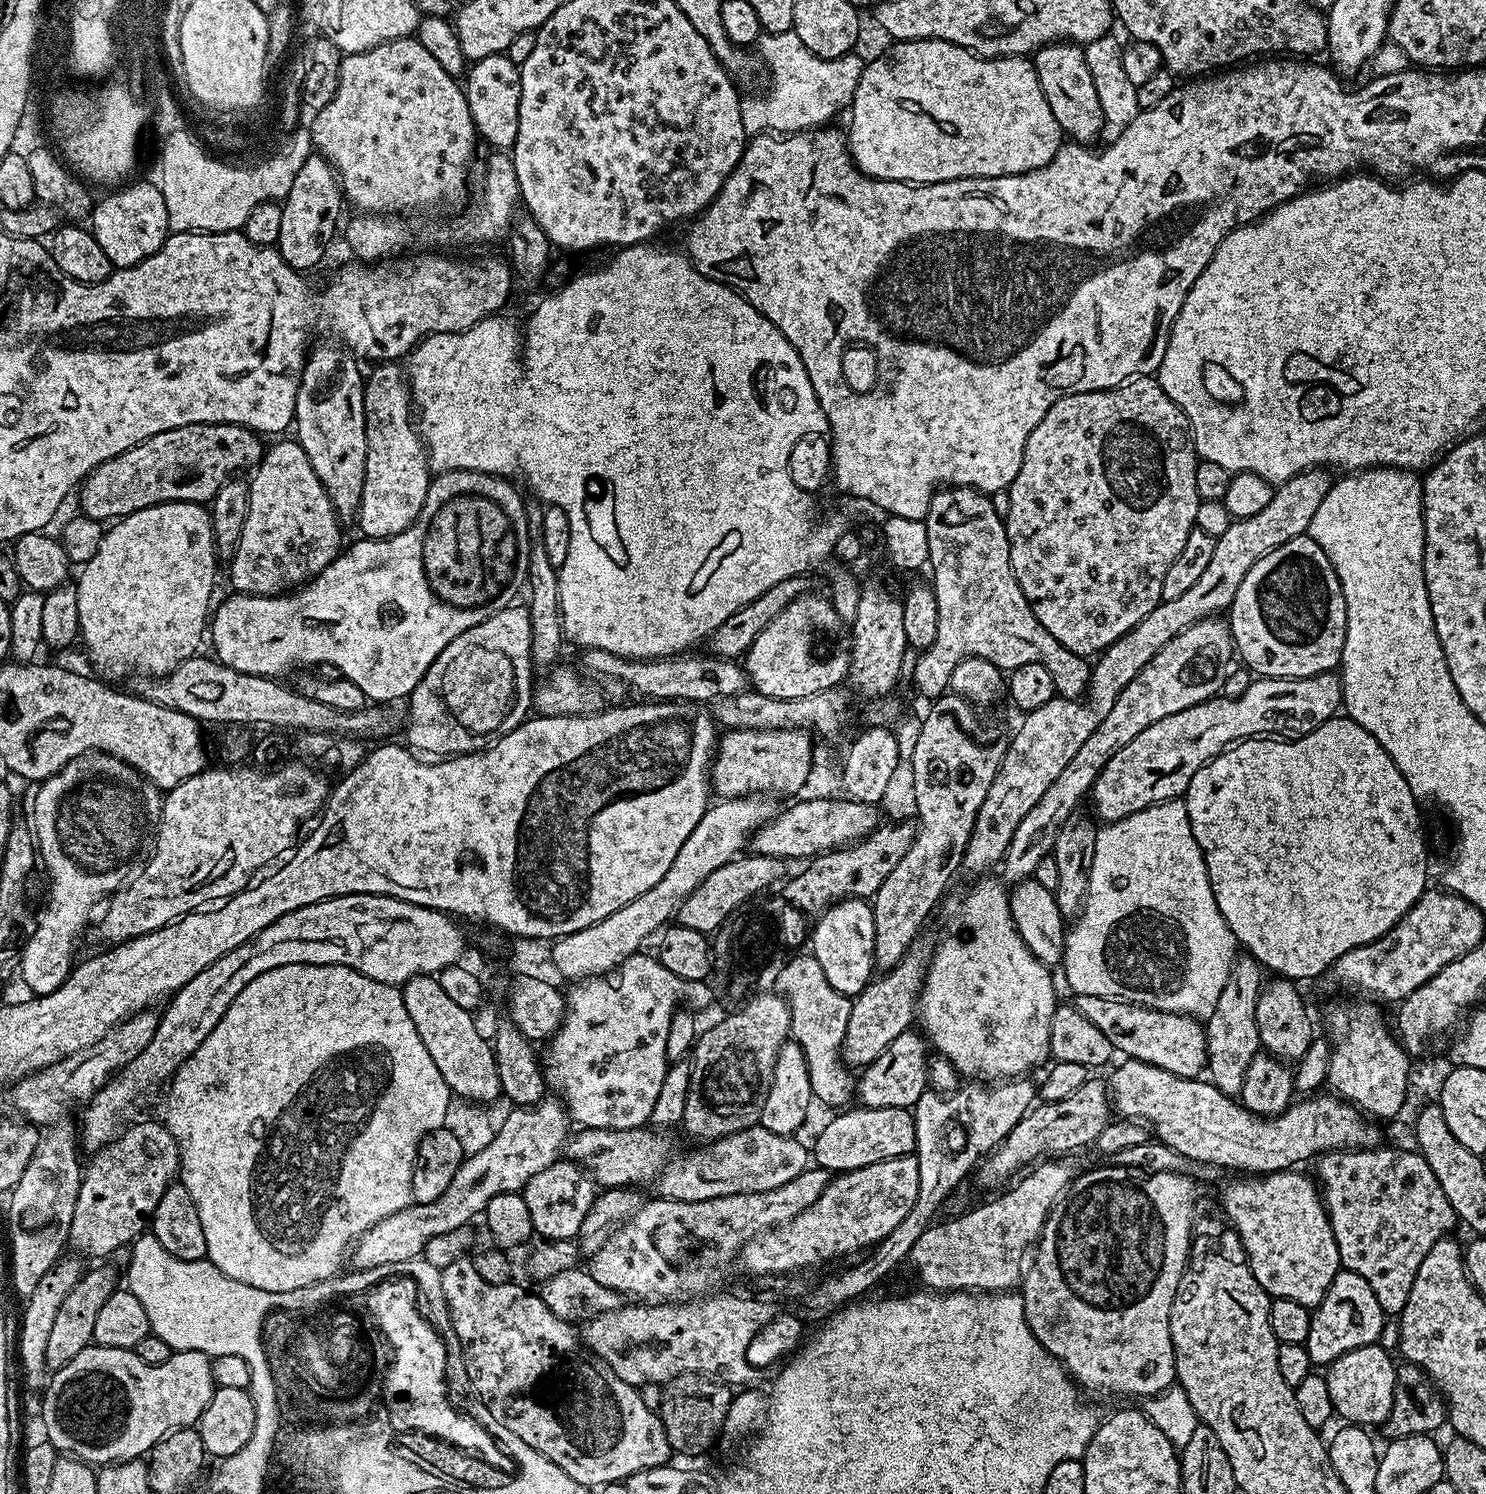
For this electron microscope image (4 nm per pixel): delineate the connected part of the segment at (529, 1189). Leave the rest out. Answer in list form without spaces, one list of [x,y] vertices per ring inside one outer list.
[[[561,1158],[546,1166],[546,1170],[534,1174],[530,1182],[526,1182],[523,1198],[530,1209],[530,1222],[533,1233],[537,1237],[549,1240],[575,1240],[578,1230],[582,1230],[582,1222],[594,1202],[598,1185],[578,1164],[567,1158]]]

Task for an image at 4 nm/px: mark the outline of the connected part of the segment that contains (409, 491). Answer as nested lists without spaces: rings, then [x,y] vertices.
[[[380,362],[371,373],[367,373],[364,381],[364,409],[366,410],[366,482],[362,488],[362,502],[358,513],[358,525],[365,537],[370,540],[385,540],[394,534],[402,534],[416,521],[422,506],[426,502],[426,494],[430,483],[430,461],[428,449],[417,425],[414,423],[414,401],[410,395],[410,384],[406,372],[399,363]]]

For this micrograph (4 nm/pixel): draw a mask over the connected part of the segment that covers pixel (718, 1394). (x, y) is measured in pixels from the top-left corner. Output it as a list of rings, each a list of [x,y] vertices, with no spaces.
[[[680,1376],[672,1381],[666,1392],[662,1419],[673,1453],[704,1452],[716,1439],[721,1439],[733,1395],[729,1385],[712,1376]]]

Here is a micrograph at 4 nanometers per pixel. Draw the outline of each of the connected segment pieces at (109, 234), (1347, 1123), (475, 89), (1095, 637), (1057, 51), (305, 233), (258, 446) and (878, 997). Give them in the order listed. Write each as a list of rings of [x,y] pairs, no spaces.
[[[159,183],[128,184],[109,196],[104,196],[92,205],[90,230],[98,238],[106,258],[110,258],[113,269],[129,268],[154,254],[166,242],[170,234],[166,198],[162,198]]]
[[[1125,1059],[1120,1063],[1124,1064],[1118,1065],[1112,1072],[1112,1084],[1110,1080],[1110,1104],[1115,1111],[1116,1108],[1120,1111],[1117,1113],[1121,1117],[1143,1122],[1154,1133],[1157,1141],[1168,1144],[1179,1154],[1197,1162],[1222,1166],[1233,1173],[1240,1172],[1236,1174],[1287,1172],[1295,1169],[1299,1160],[1311,1161],[1333,1150],[1374,1148],[1381,1143],[1381,1125],[1335,1094],[1312,1094],[1297,1099],[1288,1105],[1285,1112],[1279,1112],[1276,1116],[1256,1116],[1247,1112],[1233,1097],[1222,1094],[1222,1090],[1215,1088],[1207,1079],[1175,1076],[1170,1074],[1170,1070],[1150,1066],[1141,1060]]]
[[[506,54],[487,56],[467,69],[467,80],[468,84],[463,85],[464,96],[468,99],[479,139],[483,143],[485,140],[492,150],[511,150],[518,138],[518,106],[522,102],[519,67],[510,62]]]
[[[1138,376],[1117,388],[1103,388],[1097,392],[1075,392],[1055,400],[1046,410],[1042,422],[1030,430],[1030,438],[1026,438],[1026,450],[1022,454],[1022,466],[1014,478],[1014,482],[1007,488],[1008,514],[1006,525],[1009,538],[1010,566],[1014,576],[1022,588],[1022,592],[1029,600],[1038,622],[1062,642],[1062,646],[1073,650],[1096,648],[1103,650],[1126,634],[1154,606],[1160,604],[1162,594],[1162,578],[1166,578],[1166,570],[1178,558],[1182,546],[1186,546],[1186,538],[1190,538],[1196,527],[1196,515],[1200,505],[1198,486],[1194,486],[1194,470],[1198,463],[1196,446],[1192,443],[1192,434],[1188,426],[1186,414],[1168,397],[1166,390],[1162,390],[1159,379],[1152,376]]]
[[[1071,42],[1047,44],[1045,48],[1036,49],[1031,62],[1036,67],[1038,86],[1042,86],[1042,94],[1046,94],[1046,103],[1049,104],[1061,133],[1076,142],[1092,142],[1088,140],[1105,130],[1106,123],[1098,104],[1090,69],[1086,66],[1084,48]]]
[[[319,154],[308,156],[302,170],[294,176],[288,195],[282,200],[282,234],[278,234],[278,251],[290,267],[312,268],[328,252],[328,243],[340,220],[342,189],[340,177],[327,158]]]
[[[241,424],[178,426],[102,462],[79,485],[79,511],[92,520],[115,522],[138,510],[166,502],[207,505],[227,480],[243,468],[255,469],[266,451],[261,437]]]
[[[918,938],[908,948],[908,953],[898,962],[898,966],[887,969],[868,981],[868,985],[852,1000],[850,1018],[840,1055],[846,1065],[856,1070],[867,1068],[874,1058],[878,1058],[898,1038],[898,1034],[909,1031],[916,1020],[916,1002],[924,985],[928,964],[932,961],[933,945],[924,938]]]

